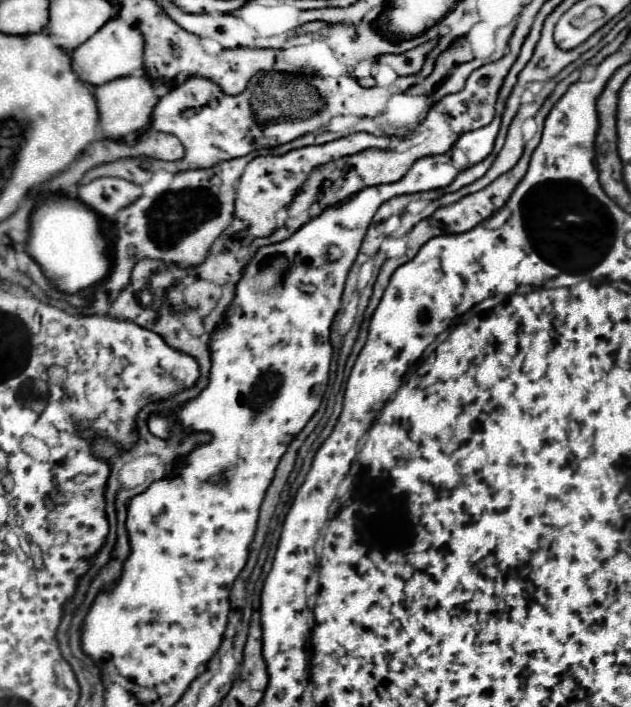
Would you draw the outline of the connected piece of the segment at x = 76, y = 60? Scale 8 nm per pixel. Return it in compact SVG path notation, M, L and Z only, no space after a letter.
M113 17L91 39L71 51L71 69L79 81L93 87L137 73L143 69L143 35L137 27L125 23L121 17Z

